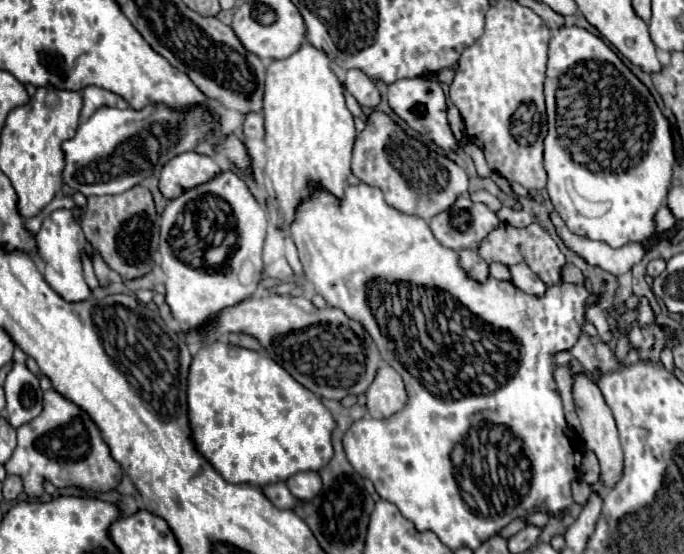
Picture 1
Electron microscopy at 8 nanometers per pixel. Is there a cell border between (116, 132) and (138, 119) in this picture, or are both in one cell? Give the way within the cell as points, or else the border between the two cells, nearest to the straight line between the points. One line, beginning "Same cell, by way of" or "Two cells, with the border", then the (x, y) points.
Same cell, by way of (129, 132)

